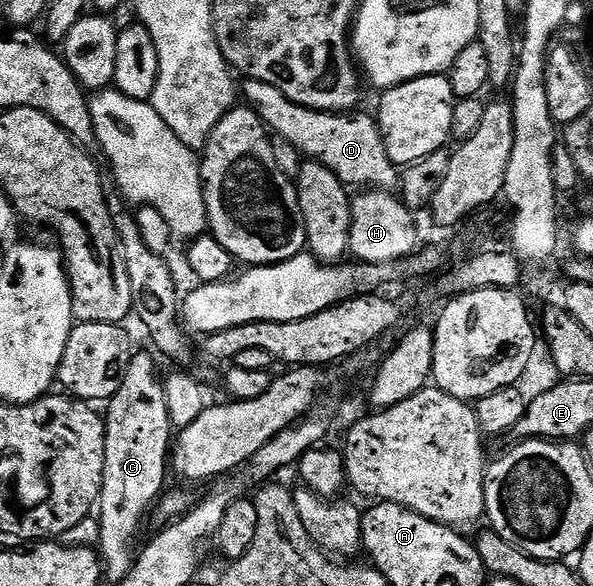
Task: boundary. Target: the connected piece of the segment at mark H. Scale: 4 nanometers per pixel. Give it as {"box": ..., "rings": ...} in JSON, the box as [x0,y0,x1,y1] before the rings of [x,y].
{"box":[349,190,418,264],"rings":[[[361,190],[352,197],[349,251],[354,261],[362,264],[392,264],[418,251],[414,213],[404,200],[393,195],[389,190]]]}

